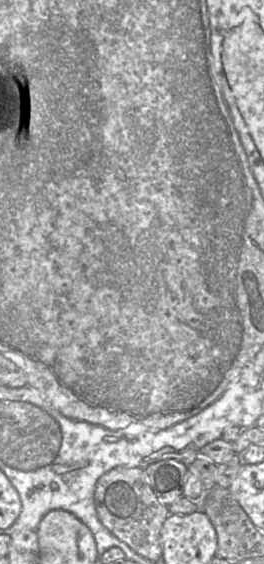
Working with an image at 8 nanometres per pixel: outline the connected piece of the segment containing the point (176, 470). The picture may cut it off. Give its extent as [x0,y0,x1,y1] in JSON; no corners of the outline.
[144,459,188,506]

